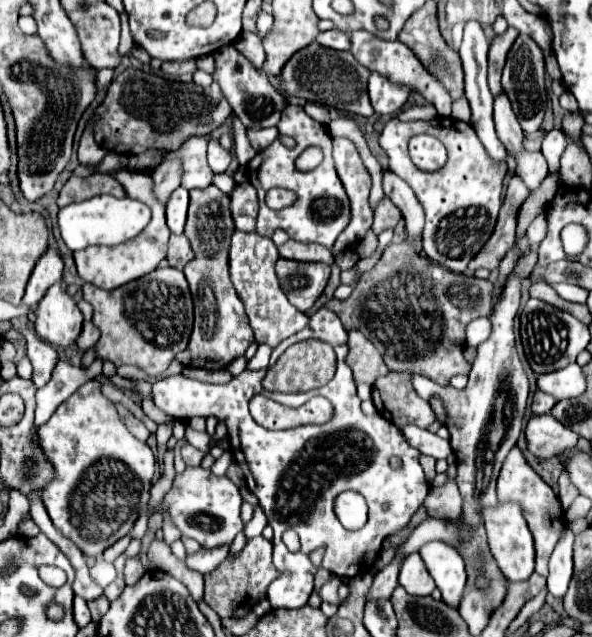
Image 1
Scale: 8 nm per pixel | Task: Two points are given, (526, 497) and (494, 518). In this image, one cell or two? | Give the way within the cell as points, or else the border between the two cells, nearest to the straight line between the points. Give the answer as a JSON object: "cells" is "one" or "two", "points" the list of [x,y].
{"cells":"two","points":[[498,502],[515,502],[520,505],[523,517],[527,521],[529,531],[534,539],[536,553],[534,572]]}

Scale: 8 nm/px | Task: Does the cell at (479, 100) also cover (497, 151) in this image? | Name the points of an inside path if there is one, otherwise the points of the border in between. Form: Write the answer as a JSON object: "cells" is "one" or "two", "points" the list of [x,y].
{"cells":"one","points":[[486,124]]}

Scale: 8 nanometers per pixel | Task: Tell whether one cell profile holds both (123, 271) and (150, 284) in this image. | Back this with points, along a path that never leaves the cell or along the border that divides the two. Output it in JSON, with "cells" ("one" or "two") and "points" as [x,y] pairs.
{"cells":"two","points":[[102,289],[112,291],[117,289],[117,287],[122,287],[135,279],[140,279],[152,273],[155,269],[158,269],[158,266],[163,264]]}

